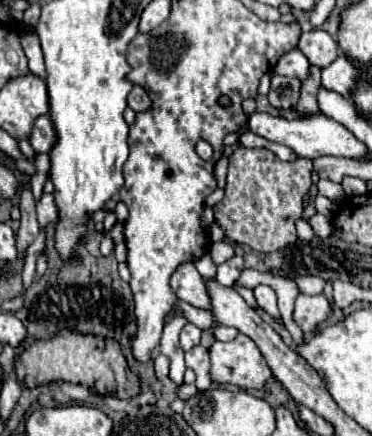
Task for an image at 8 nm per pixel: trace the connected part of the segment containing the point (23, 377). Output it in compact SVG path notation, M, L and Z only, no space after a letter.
M62 329L56 337L32 341L16 361L18 381L26 387L36 387L42 383L52 383L58 379L82 383L98 389L98 393L110 393L120 399L134 399L142 393L140 377L128 367L122 347L116 339L92 337L92 333L76 333Z

